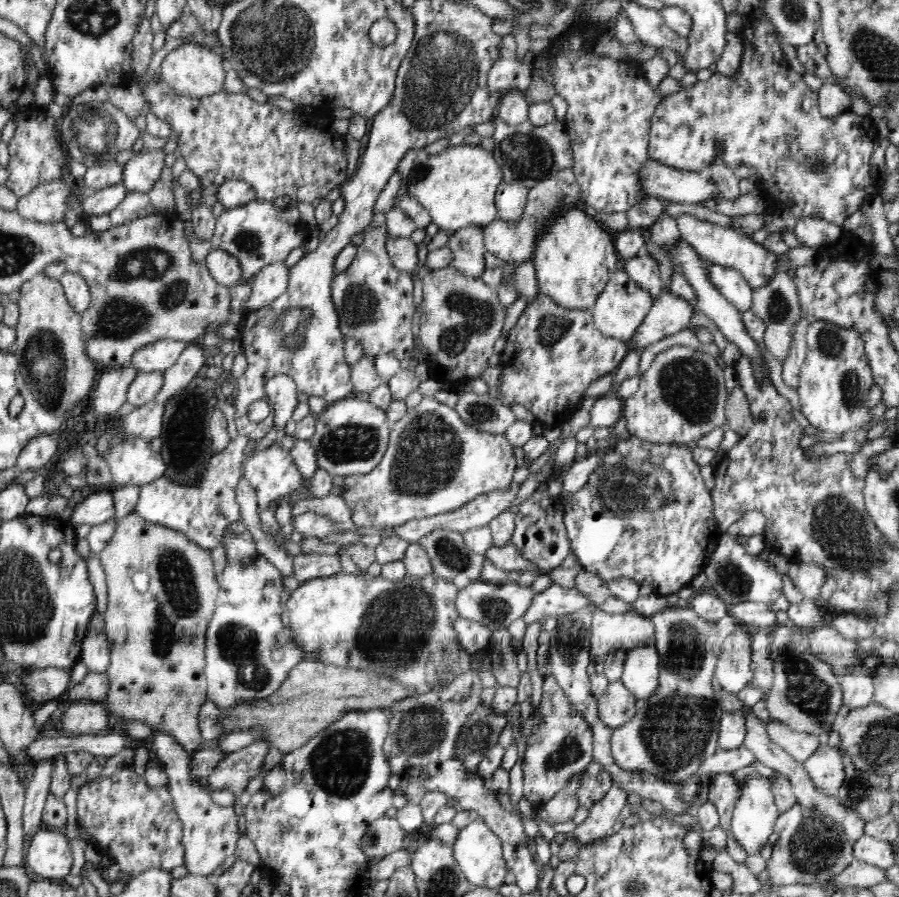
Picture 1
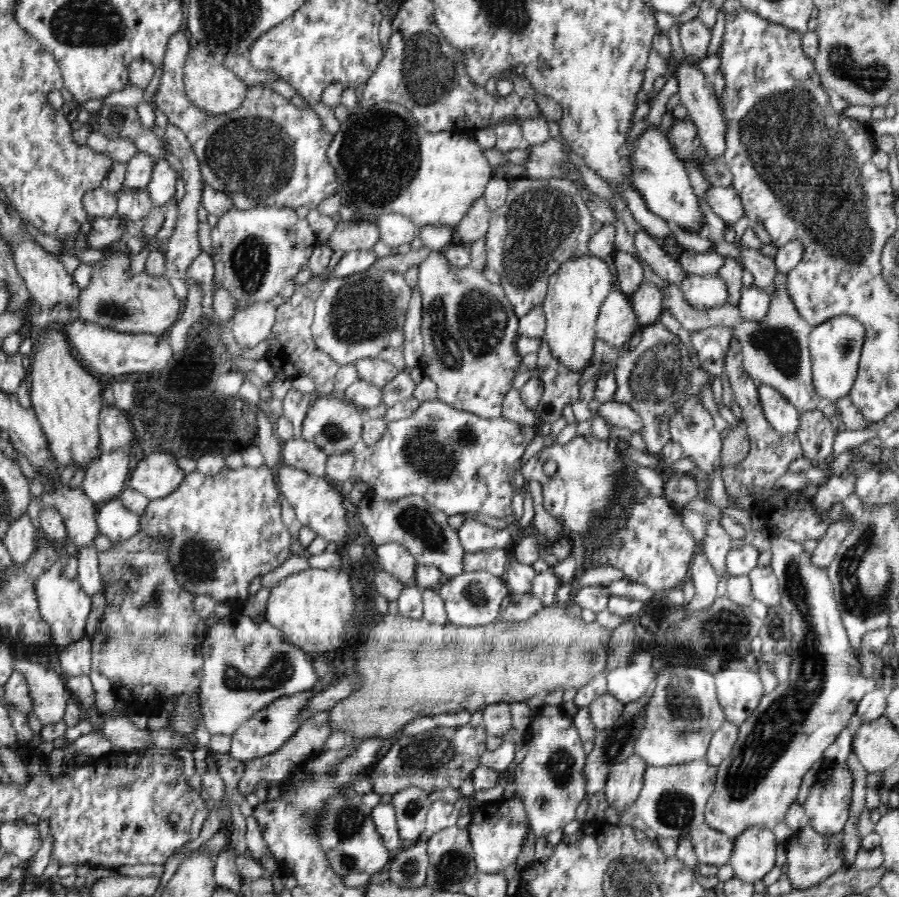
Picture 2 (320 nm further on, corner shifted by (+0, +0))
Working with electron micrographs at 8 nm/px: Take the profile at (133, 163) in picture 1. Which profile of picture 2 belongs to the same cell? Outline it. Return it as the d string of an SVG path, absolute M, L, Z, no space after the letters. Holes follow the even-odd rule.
M167 159L155 161L153 173L146 188L154 204L163 206L172 200L172 196L181 192L181 183L176 177L176 173Z

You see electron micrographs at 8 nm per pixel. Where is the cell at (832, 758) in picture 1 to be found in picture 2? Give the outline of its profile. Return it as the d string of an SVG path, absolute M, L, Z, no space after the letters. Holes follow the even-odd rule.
M846 762L830 766L833 769L832 776L823 781L825 777L819 774L803 804L809 824L814 831L825 836L843 833L849 820L854 786Z

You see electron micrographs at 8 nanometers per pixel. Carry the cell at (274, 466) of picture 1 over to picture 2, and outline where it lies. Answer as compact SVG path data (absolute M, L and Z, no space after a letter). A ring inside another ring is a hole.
M285 462L278 468L278 488L282 498L290 502L295 514L304 527L311 528L327 542L346 543L348 522L341 492L337 492L325 477L317 477L302 469L288 466Z

